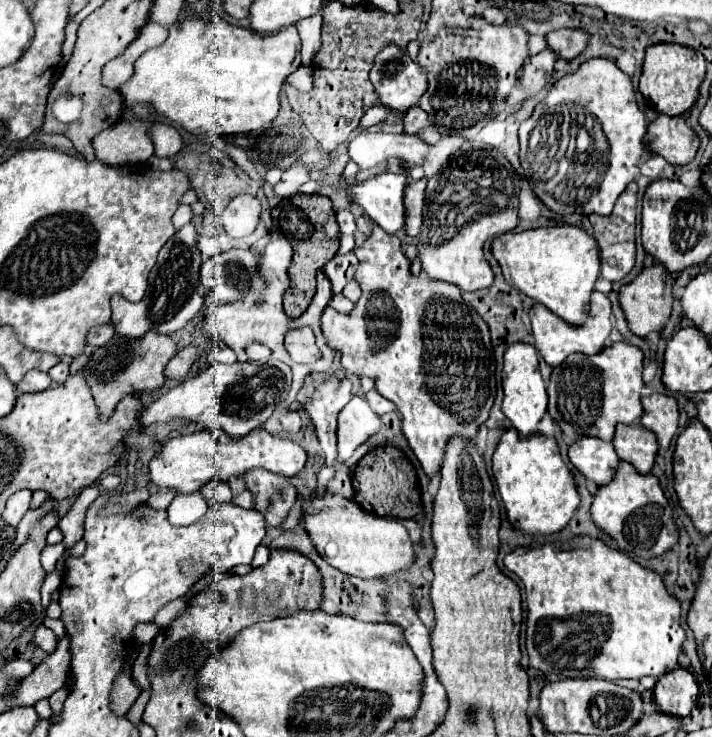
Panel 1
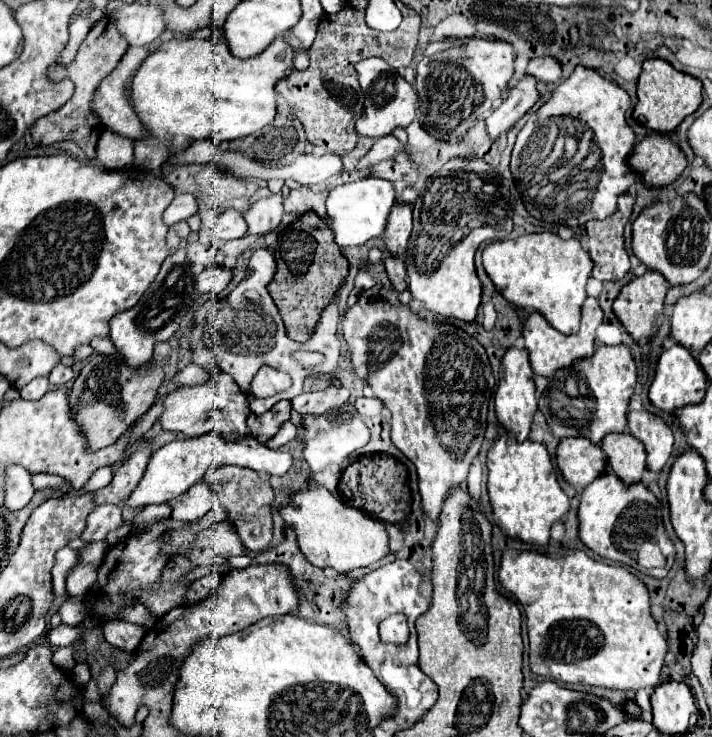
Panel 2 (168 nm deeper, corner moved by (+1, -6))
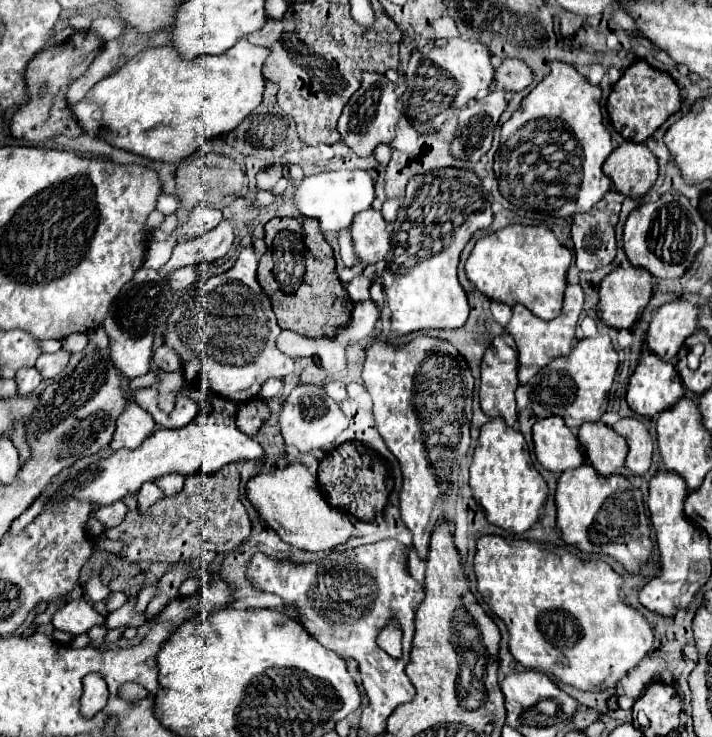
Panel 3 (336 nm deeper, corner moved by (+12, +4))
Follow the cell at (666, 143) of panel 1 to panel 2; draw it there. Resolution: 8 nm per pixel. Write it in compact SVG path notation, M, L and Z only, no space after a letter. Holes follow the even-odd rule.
M651 132L639 144L635 144L629 156L629 166L643 178L651 188L663 188L675 182L687 166L685 154L669 136Z

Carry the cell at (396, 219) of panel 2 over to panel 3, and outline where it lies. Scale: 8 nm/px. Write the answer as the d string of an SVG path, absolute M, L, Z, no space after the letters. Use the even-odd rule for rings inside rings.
M364 210L360 214L356 214L352 226L352 240L354 240L354 250L360 256L360 264L354 268L346 268L344 272L340 272L340 280L342 284L348 284L354 276L362 274L364 266L382 260L390 246L390 232L388 232L388 222L384 220L380 210Z

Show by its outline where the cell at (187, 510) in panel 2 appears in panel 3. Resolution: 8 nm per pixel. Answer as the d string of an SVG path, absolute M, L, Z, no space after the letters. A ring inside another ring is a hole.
M168 474L164 478L158 478L156 484L164 490L166 496L176 496L184 488L184 474Z

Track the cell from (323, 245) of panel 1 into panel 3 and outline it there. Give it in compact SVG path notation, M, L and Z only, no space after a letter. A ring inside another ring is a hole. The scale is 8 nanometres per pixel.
M274 218L266 224L266 252L258 264L258 282L270 296L272 308L280 328L292 330L302 336L332 336L338 326L346 324L352 314L352 300L348 298L342 282L336 274L336 260L332 248L324 240L318 222L314 218Z

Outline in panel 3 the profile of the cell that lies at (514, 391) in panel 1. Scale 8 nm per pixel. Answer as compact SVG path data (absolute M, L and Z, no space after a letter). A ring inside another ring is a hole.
M502 334L496 336L490 344L490 348L486 350L484 358L482 358L482 382L480 382L480 404L482 404L482 412L488 418L504 418L508 426L514 426L518 420L518 408L516 408L516 386L518 386L518 358L516 358L516 346L514 346L514 338L510 334Z

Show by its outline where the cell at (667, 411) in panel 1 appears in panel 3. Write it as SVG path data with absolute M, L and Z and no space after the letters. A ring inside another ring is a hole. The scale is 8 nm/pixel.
M622 418L612 428L628 442L630 452L626 458L626 468L632 474L644 474L650 468L654 450L654 438L650 430L638 418Z

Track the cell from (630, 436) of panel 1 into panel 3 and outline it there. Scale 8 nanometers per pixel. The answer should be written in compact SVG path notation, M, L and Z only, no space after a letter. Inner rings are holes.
M588 422L580 426L578 440L586 450L588 462L602 476L616 474L624 466L628 446L610 426L604 422Z

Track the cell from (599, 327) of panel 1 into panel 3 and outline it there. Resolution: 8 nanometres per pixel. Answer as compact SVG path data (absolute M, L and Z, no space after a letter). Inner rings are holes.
M570 284L566 288L566 298L564 298L562 314L558 318L550 320L550 322L534 316L522 304L516 304L512 308L514 310L514 316L512 316L510 324L506 326L506 332L510 332L514 336L514 342L516 342L516 348L518 348L518 362L520 362L518 380L520 380L520 384L530 382L532 376L540 368L544 368L548 362L552 362L554 358L564 356L564 354L570 354L570 350L574 346L574 340L576 340L576 322L580 318L582 308L584 308L584 290L582 290L580 284Z

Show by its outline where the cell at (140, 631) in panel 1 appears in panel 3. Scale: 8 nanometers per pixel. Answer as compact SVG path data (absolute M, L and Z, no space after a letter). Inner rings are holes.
M102 624L102 626L92 626L92 630L88 630L88 636L90 636L90 644L92 648L100 648L104 642L106 642L106 634L108 634L108 628Z

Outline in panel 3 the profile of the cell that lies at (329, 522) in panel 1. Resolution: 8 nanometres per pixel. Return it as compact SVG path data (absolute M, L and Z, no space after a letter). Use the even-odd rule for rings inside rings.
M300 462L288 464L270 474L258 474L246 484L246 494L252 506L260 512L262 520L278 532L278 536L300 550L322 552L346 544L354 538L354 524L346 510L336 510L320 494L316 476Z

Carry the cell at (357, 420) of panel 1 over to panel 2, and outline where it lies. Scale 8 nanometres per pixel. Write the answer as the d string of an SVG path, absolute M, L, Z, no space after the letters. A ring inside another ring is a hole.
M345 402L343 406L333 408L321 416L303 416L301 426L305 428L303 456L313 472L319 472L321 468L325 468L329 464L343 466L351 452L359 450L361 446L365 446L369 442L369 430L351 402Z

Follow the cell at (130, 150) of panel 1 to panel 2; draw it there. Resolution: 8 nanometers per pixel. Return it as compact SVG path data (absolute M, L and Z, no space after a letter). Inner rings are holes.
M105 130L97 144L97 158L107 170L121 170L133 162L133 140Z

